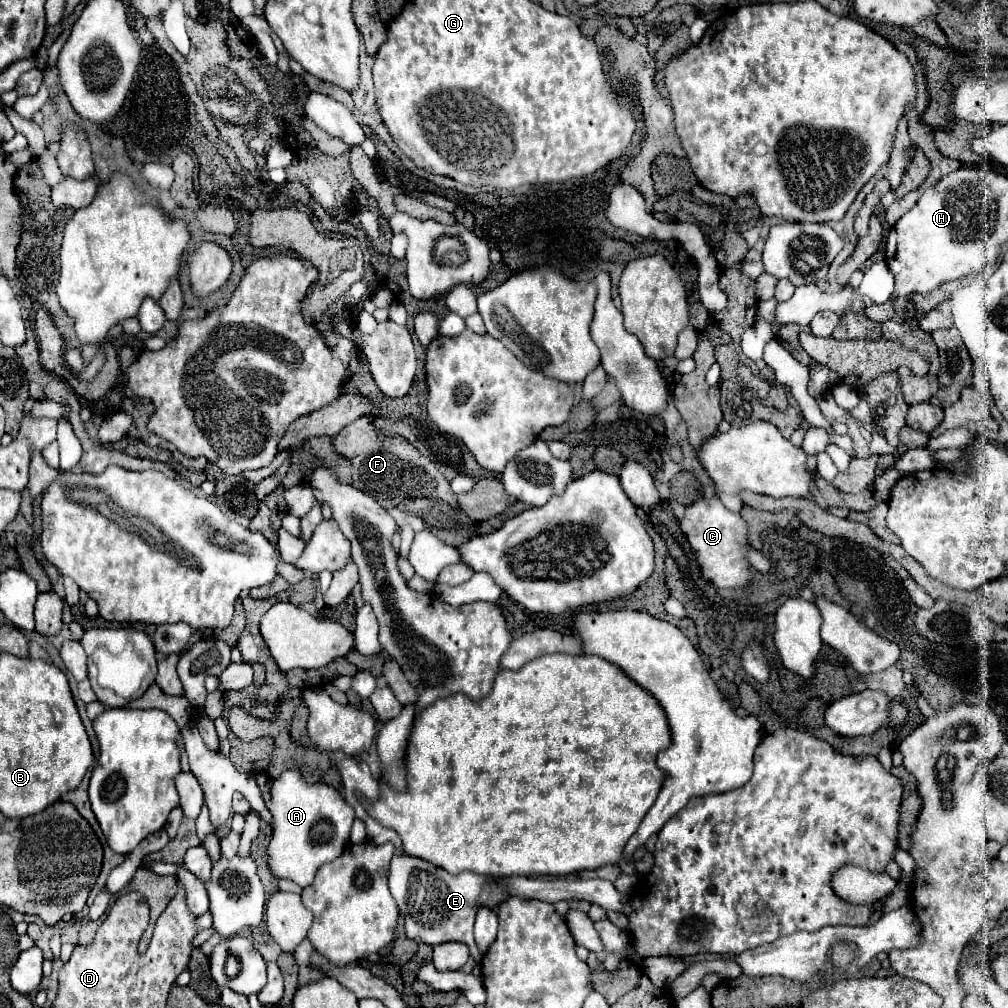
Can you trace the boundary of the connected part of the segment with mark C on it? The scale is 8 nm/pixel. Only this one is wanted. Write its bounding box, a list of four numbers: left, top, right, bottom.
[680,499,750,587]

